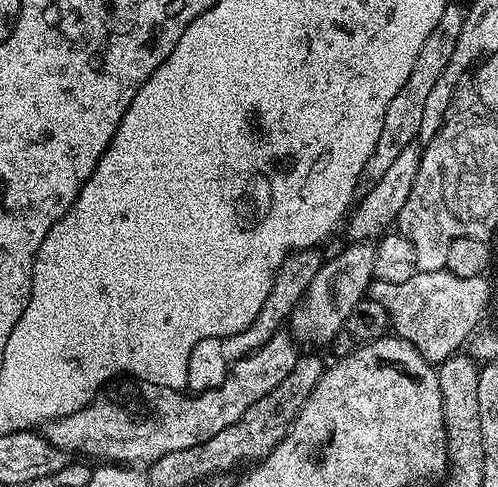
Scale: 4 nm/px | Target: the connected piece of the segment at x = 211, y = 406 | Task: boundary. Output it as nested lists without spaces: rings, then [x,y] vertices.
[[[280,334],[269,338],[269,342],[265,342],[265,346],[261,346],[256,352],[251,352],[245,358],[237,360],[228,370],[225,380],[215,389],[188,394],[177,388],[157,386],[144,380],[127,382],[131,384],[115,382],[99,391],[91,399],[91,403],[85,405],[81,410],[68,416],[59,416],[56,420],[48,420],[46,424],[42,425],[41,435],[52,446],[70,454],[80,452],[83,456],[100,456],[103,459],[100,461],[118,462],[123,466],[149,466],[157,458],[165,458],[165,454],[173,454],[173,450],[189,450],[189,446],[209,442],[209,438],[213,438],[213,434],[221,434],[221,430],[225,430],[225,426],[233,426],[233,422],[240,420],[245,414],[245,410],[249,410],[249,406],[253,406],[253,402],[265,398],[265,394],[269,394],[269,390],[281,386],[281,382],[285,382],[285,378],[289,378],[300,355],[301,352],[296,341],[290,335]]]

